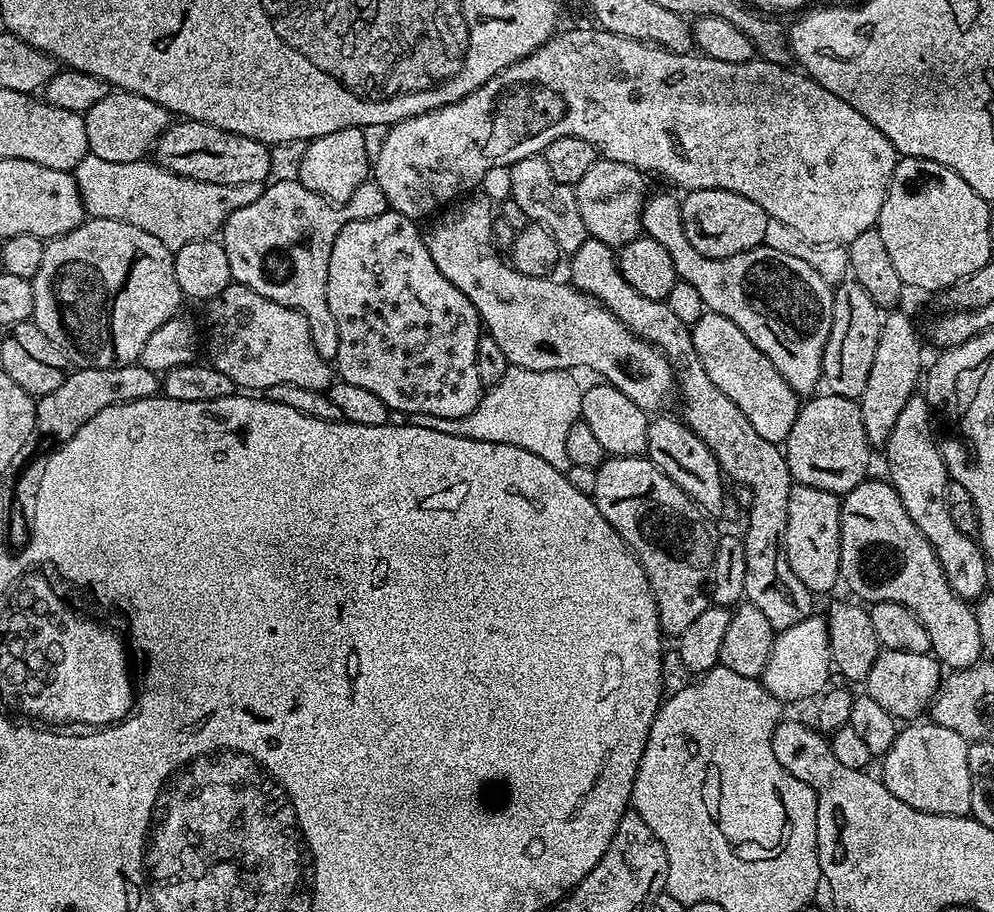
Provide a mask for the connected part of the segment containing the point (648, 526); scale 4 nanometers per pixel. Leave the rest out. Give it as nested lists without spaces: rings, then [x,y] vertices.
[[[613,456],[605,459],[596,469],[598,483],[594,486],[592,499],[606,522],[621,536],[624,544],[632,551],[637,562],[648,579],[652,597],[658,610],[658,622],[665,637],[678,638],[709,607],[710,600],[706,595],[706,573],[714,563],[714,535],[703,524],[702,513],[692,500],[658,466],[644,456]]]

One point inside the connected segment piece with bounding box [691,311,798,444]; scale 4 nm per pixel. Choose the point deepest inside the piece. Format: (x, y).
(740, 370)

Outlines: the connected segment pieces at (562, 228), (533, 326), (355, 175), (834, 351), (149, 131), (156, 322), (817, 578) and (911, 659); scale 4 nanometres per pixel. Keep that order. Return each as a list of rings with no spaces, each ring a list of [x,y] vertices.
[[[541,155],[519,160],[510,166],[510,170],[510,198],[524,212],[527,221],[546,229],[563,253],[575,252],[578,246],[588,238],[581,211],[578,208],[575,189],[553,178]]]
[[[482,194],[469,195],[455,206],[441,211],[431,221],[432,229],[426,232],[426,243],[430,258],[434,258],[434,266],[438,266],[445,278],[454,286],[458,286],[458,290],[462,290],[466,298],[470,298],[470,302],[478,310],[487,335],[492,336],[494,342],[502,348],[509,365],[539,372],[589,368],[600,375],[597,377],[601,381],[622,390],[622,394],[626,394],[630,402],[634,402],[645,412],[652,414],[660,410],[655,408],[662,407],[667,402],[668,395],[671,392],[673,395],[674,392],[674,377],[672,367],[668,365],[668,357],[647,340],[635,336],[626,325],[618,322],[618,318],[614,318],[609,308],[573,288],[571,283],[555,284],[552,278],[523,276],[516,271],[511,263],[506,262],[505,257],[504,260],[500,257],[503,255],[498,251],[489,233],[489,225],[494,219],[492,211],[494,205],[491,200],[487,200]]]
[[[362,127],[343,128],[307,141],[299,181],[306,190],[333,202],[343,202],[370,176],[370,157],[366,152]]]
[[[849,278],[835,285],[830,338],[822,358],[822,384],[831,395],[859,401],[866,390],[866,378],[870,378],[870,366],[874,366],[874,350],[878,350],[881,323],[881,308],[870,298],[870,294],[866,294],[866,290],[862,290],[860,284]]]
[[[119,90],[109,91],[102,102],[94,102],[94,106],[83,113],[83,118],[89,153],[106,158],[106,162],[123,164],[143,161],[147,157],[144,155],[153,151],[157,138],[167,130],[170,123],[170,113],[158,106],[158,102],[150,102],[150,98]]]
[[[85,219],[74,230],[45,243],[42,266],[32,282],[34,310],[32,320],[62,350],[69,365],[76,368],[121,368],[139,361],[150,334],[181,311],[182,293],[174,274],[174,253],[154,234],[138,230],[125,220]]]
[[[795,483],[787,500],[787,529],[784,532],[784,546],[787,561],[794,576],[808,592],[819,596],[830,591],[840,580],[840,500],[833,493],[816,487]]]
[[[881,651],[879,658],[874,662],[866,681],[866,695],[874,698],[882,710],[900,722],[912,722],[929,711],[933,700],[940,690],[942,683],[942,665],[935,656],[923,652],[910,654],[909,652]]]

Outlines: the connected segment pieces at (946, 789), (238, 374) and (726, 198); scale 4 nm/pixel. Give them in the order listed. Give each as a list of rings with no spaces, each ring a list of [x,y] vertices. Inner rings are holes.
[[[912,722],[897,731],[896,741],[882,757],[884,785],[906,806],[935,816],[968,816],[972,810],[972,775],[968,765],[969,741],[954,730],[931,722]]]
[[[235,282],[207,301],[202,336],[208,339],[211,367],[235,382],[240,390],[267,390],[270,386],[306,386],[325,391],[333,383],[334,368],[314,350],[310,326],[301,312],[278,306],[254,290]]]
[[[697,188],[685,196],[688,197],[680,200],[680,221],[690,246],[694,246],[698,254],[711,260],[725,260],[763,245],[766,238],[766,222],[770,217],[762,210],[762,206],[758,206],[758,202],[750,202],[750,198],[742,198],[742,194],[734,194],[725,188]]]

